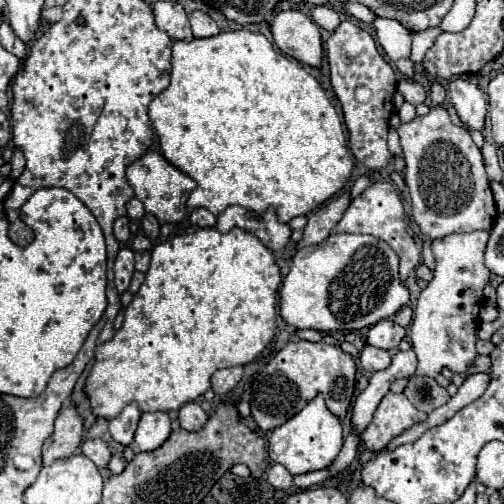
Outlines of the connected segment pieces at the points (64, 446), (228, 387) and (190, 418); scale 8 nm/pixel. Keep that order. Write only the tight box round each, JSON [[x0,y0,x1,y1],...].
[[42,405,84,465],[212,367,244,395],[178,403,208,431]]

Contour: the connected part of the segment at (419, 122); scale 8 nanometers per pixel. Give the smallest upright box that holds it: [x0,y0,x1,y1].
[398,105,498,239]

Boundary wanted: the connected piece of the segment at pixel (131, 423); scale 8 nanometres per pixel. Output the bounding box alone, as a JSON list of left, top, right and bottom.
[110,403,140,445]

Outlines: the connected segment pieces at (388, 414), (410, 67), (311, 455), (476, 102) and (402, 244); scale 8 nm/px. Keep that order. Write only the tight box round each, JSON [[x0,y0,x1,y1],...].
[[360,391,426,451],[374,17,414,79],[268,395,342,475],[448,77,486,131],[332,181,422,283]]

